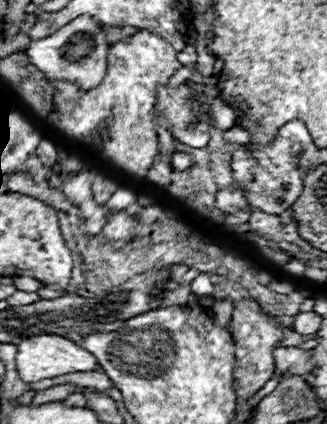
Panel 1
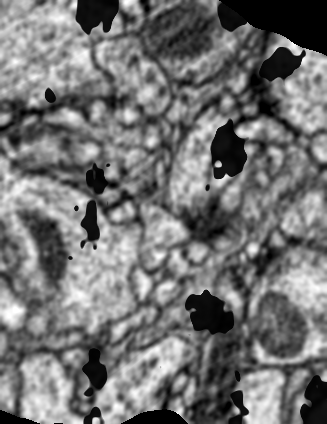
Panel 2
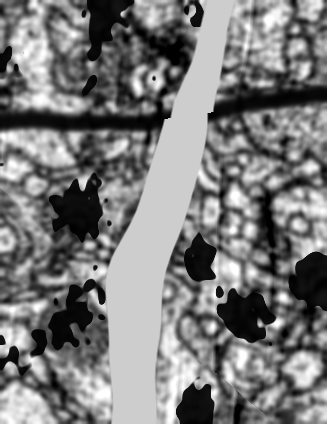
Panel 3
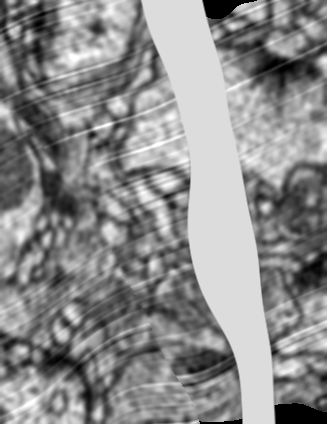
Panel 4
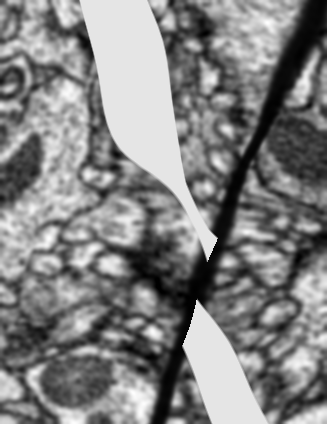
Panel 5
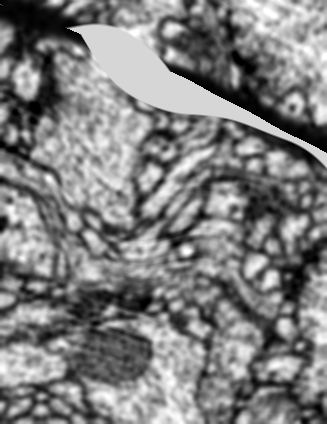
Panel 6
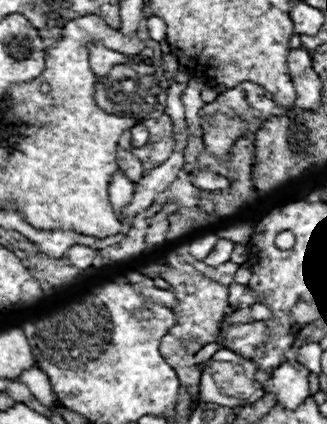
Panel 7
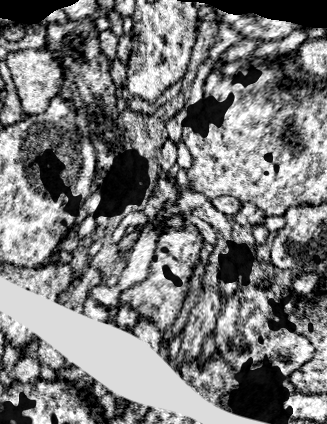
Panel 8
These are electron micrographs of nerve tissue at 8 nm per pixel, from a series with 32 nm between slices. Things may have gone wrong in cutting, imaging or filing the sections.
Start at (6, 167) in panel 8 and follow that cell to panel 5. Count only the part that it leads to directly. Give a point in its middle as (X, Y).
(87, 379)

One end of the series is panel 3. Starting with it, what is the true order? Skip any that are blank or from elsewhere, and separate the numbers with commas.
3, 7, 4, 6, 8, 1, 2, 5

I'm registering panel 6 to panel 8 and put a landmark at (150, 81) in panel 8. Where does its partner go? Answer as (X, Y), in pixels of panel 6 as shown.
(38, 247)

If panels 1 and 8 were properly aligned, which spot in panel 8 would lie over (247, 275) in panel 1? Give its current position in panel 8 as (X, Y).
(91, 274)

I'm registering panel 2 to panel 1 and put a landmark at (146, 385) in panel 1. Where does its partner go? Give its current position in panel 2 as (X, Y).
(312, 335)

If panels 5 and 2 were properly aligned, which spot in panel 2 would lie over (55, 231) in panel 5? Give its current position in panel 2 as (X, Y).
(139, 272)

